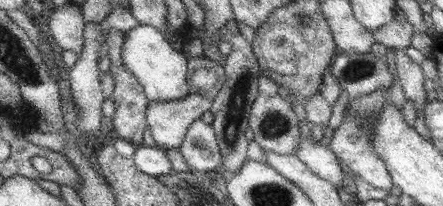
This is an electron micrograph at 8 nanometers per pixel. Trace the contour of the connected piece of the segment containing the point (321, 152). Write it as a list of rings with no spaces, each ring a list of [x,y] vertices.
[[[303,136],[298,139],[298,147],[296,147],[296,156],[321,179],[330,181],[335,189],[340,190],[341,182],[344,181],[344,173],[338,165],[338,159],[334,157],[334,153],[330,148],[318,143],[312,143],[311,140],[305,139]]]

